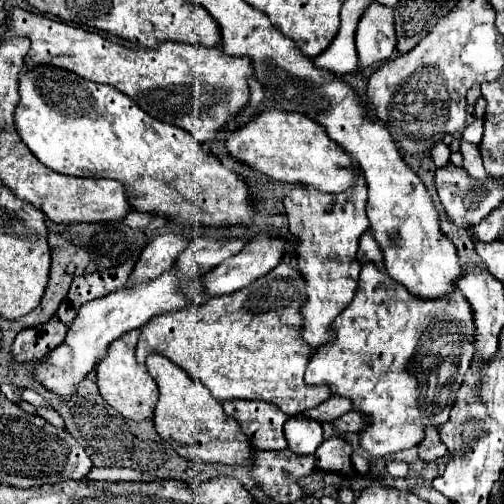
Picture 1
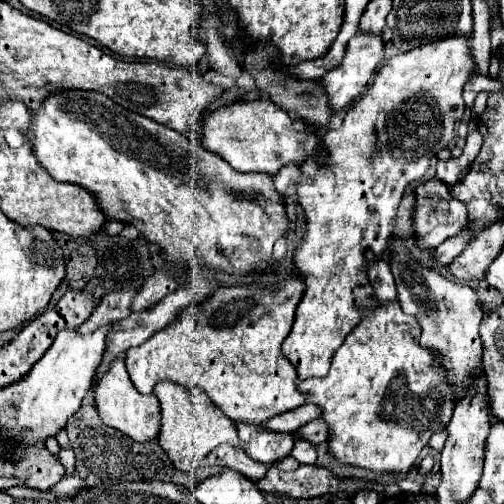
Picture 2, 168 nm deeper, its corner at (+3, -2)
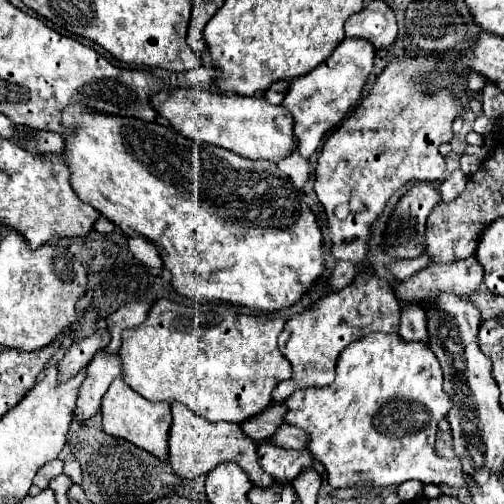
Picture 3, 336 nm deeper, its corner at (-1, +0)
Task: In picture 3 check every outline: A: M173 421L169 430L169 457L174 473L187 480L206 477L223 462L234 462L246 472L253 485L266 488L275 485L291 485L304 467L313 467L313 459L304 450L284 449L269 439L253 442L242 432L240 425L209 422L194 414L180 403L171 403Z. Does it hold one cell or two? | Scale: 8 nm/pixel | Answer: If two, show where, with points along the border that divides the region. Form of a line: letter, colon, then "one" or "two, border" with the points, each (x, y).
A: two, border (257, 443), (256, 454), (258, 463), (275, 482)

